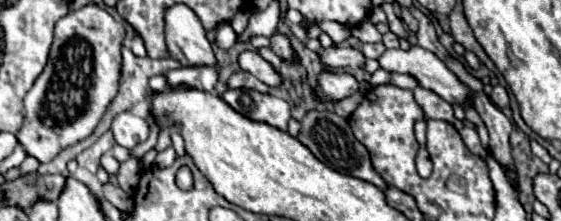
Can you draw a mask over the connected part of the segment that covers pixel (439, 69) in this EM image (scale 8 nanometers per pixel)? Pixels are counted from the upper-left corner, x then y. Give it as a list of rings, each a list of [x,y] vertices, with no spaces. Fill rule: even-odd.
[[[412,45],[410,49],[386,49],[378,63],[388,73],[414,77],[420,87],[438,93],[448,103],[462,103],[468,99],[466,85],[462,85],[434,53],[420,45]]]

